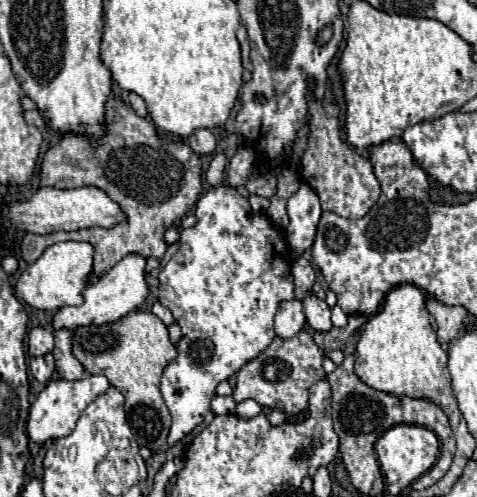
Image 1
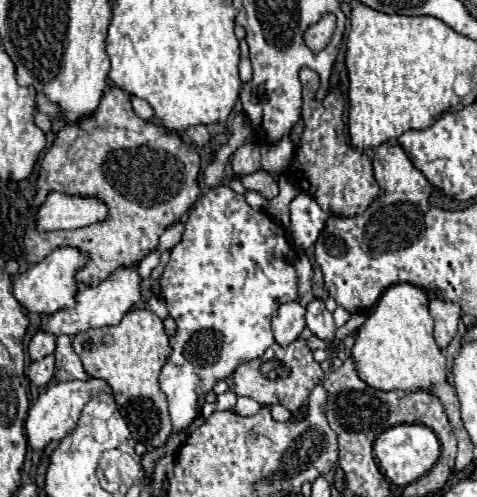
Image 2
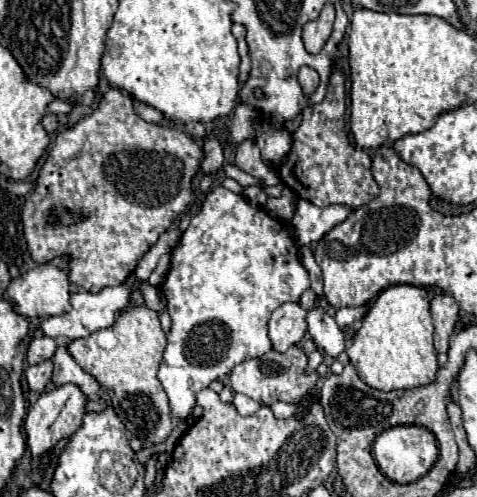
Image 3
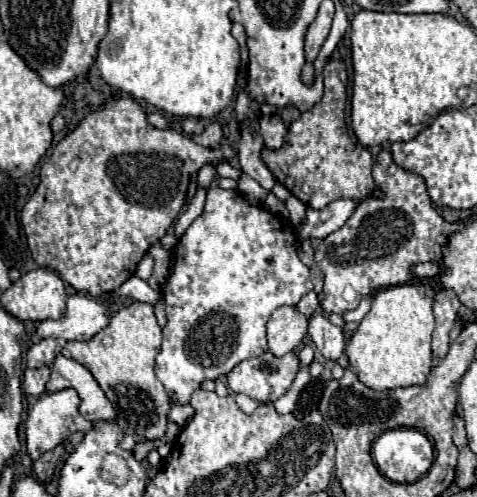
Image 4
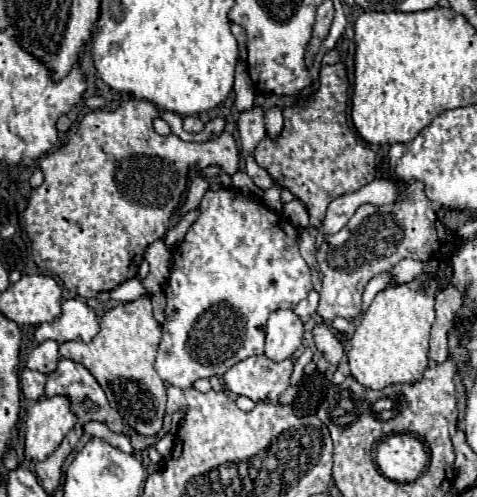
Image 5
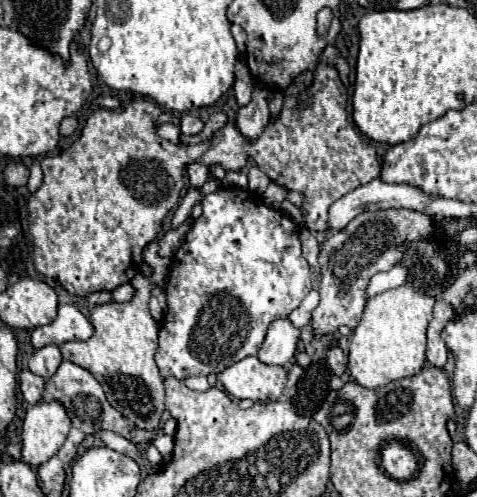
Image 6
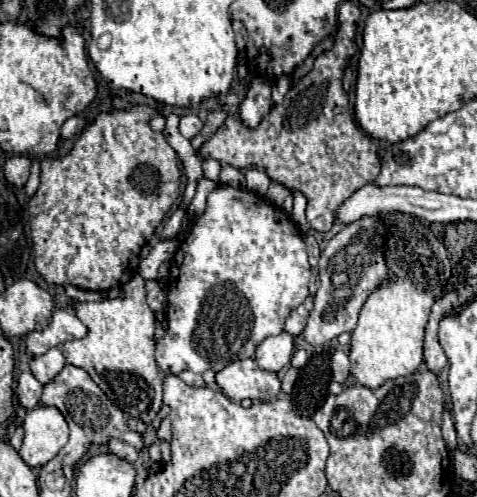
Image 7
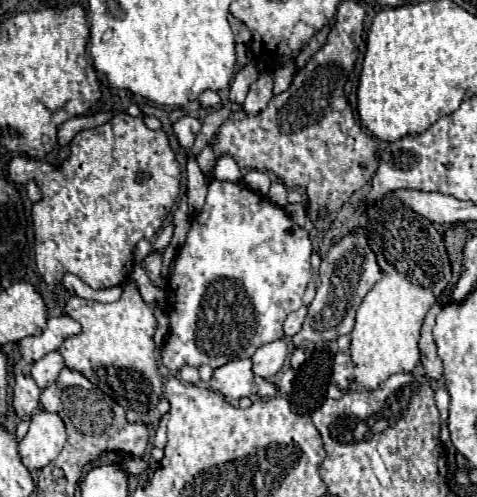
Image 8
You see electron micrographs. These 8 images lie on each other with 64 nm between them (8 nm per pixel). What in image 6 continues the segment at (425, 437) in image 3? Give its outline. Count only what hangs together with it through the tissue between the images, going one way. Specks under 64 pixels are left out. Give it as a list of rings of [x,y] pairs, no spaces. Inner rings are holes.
[[[392,440],[380,450],[380,466],[394,480],[408,480],[419,468],[419,456],[408,444]]]

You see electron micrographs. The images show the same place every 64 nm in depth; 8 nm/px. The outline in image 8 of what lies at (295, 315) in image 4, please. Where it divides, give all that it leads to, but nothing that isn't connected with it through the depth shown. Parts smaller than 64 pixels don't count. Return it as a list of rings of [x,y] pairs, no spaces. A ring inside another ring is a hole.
[[[284,338],[274,340],[274,342],[268,342],[268,344],[262,344],[256,350],[256,354],[252,356],[254,372],[258,376],[270,378],[270,376],[274,376],[284,366],[286,356],[288,356],[288,344],[286,344]]]

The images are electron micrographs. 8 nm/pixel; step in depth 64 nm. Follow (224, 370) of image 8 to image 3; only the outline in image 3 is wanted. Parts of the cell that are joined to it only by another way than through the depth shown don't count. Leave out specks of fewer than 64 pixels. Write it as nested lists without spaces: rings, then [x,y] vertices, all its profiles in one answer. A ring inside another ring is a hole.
[[[300,344],[290,346],[286,352],[278,352],[272,348],[262,358],[246,360],[246,362],[238,364],[230,374],[230,384],[232,384],[234,392],[246,394],[248,398],[256,400],[258,404],[270,406],[278,400],[296,404],[300,398],[304,398],[318,384],[318,378],[320,378],[320,374],[316,370],[306,374],[306,366],[308,366],[308,356]]]

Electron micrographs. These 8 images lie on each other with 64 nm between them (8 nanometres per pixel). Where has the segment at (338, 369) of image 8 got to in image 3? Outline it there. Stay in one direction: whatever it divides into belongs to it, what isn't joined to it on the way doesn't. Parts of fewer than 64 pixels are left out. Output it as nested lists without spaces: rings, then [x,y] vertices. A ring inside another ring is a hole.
[[[322,306],[310,308],[306,314],[306,322],[308,322],[308,334],[314,338],[314,342],[322,348],[324,354],[336,358],[340,352],[344,352],[342,328]]]

